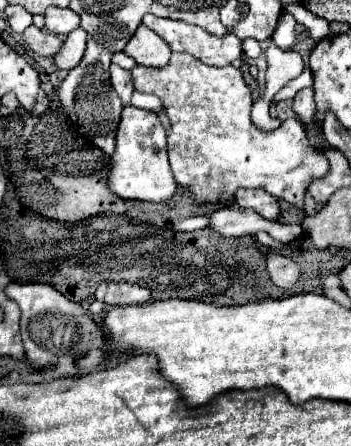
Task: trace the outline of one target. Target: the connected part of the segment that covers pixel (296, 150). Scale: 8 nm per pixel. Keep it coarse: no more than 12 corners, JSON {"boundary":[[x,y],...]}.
{"boundary":[[134,66],[196,202],[264,188],[294,208],[330,164],[300,122],[250,122],[234,66]]}

